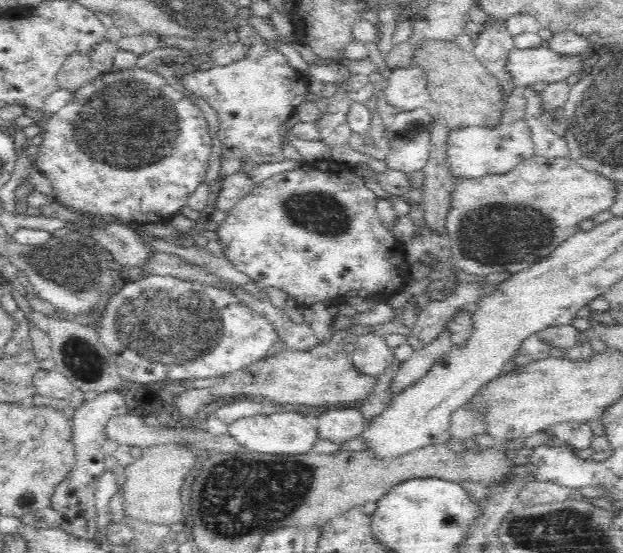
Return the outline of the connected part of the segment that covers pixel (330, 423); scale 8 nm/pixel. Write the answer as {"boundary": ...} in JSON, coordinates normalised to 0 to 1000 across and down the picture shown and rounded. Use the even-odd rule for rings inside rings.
{"boundary":[[[526,734],[520,747],[504,759],[514,792],[525,792],[538,801],[560,799],[573,792],[591,769],[581,738],[539,740]]]}

